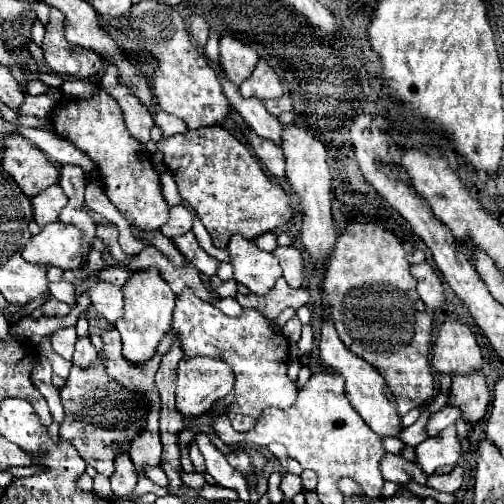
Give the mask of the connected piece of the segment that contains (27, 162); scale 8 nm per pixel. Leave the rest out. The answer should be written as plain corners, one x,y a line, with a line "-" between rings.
20,135
6,137
2,167
12,175
26,197
34,197
58,181
56,165

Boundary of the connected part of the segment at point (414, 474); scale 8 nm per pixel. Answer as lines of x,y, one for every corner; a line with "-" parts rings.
386,453
380,461
380,471
382,471
382,477
384,481
394,481
394,483
405,484
413,481
422,485
426,485
426,475
420,471
420,467
416,463
410,463
406,461
404,457
400,455
394,455
394,453

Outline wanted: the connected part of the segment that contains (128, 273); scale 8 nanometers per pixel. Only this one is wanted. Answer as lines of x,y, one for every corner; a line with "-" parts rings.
104,267
104,269
100,271
100,279
106,279
106,281
122,287
134,273
136,273
136,271
126,269
126,267

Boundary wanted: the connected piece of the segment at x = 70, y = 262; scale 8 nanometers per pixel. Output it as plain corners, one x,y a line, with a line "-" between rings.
60,221
46,225
38,235
34,235
22,251
22,257
34,265
60,267
60,269
78,269
82,265
80,249
82,233

